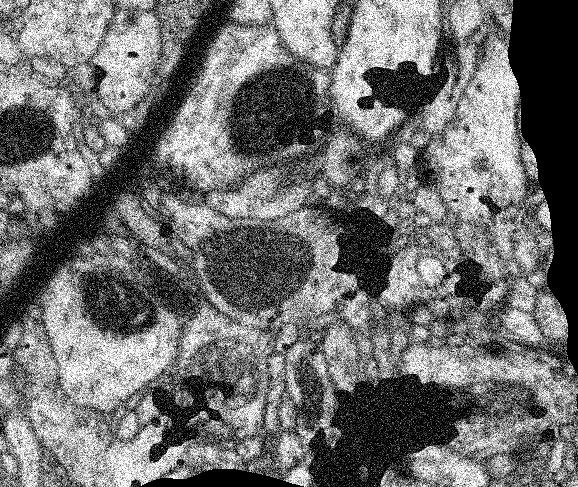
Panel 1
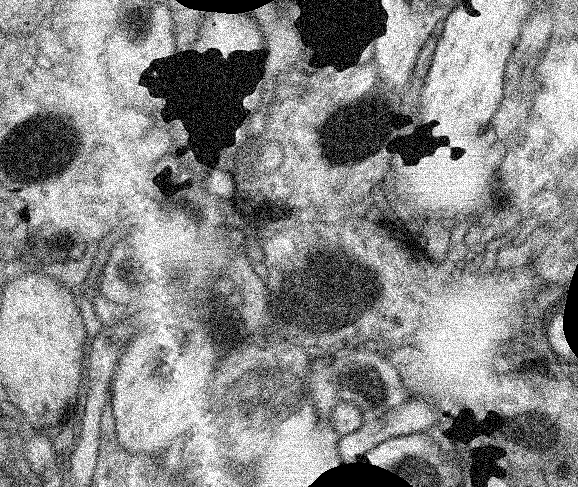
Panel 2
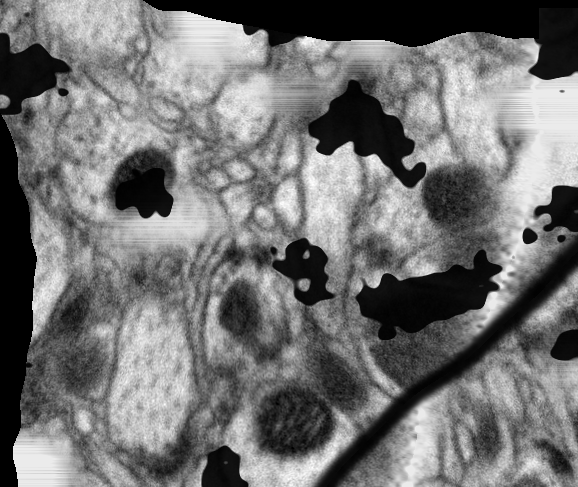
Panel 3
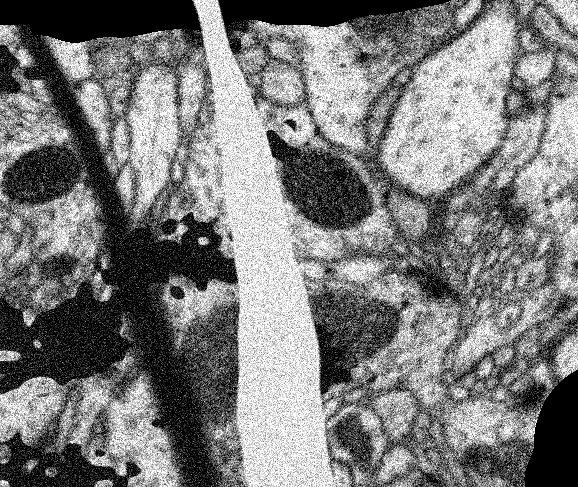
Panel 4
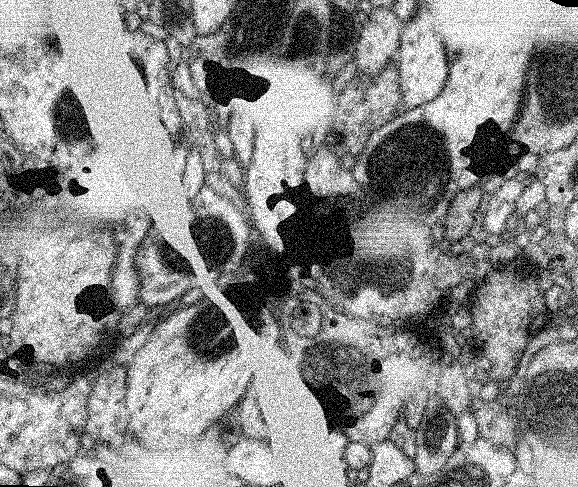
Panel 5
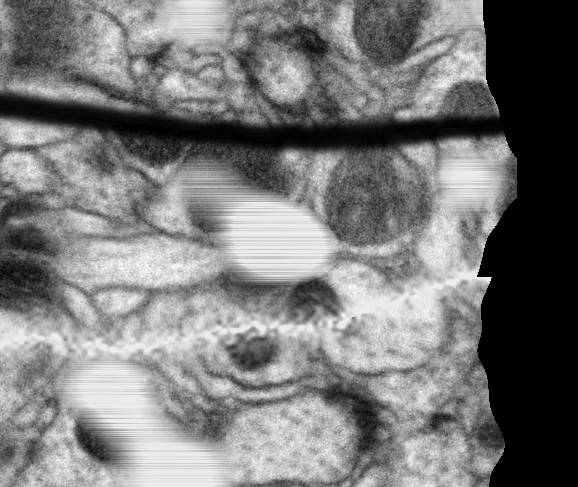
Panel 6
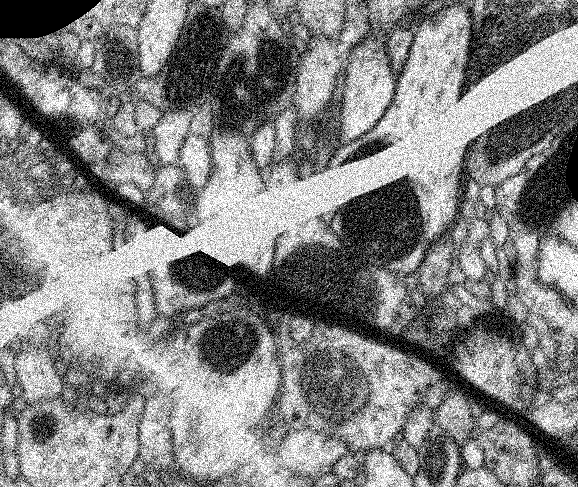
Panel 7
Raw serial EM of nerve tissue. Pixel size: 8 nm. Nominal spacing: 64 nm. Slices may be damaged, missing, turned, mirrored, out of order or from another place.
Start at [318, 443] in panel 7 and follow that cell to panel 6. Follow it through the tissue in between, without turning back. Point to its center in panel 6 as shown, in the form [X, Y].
[440, 245]

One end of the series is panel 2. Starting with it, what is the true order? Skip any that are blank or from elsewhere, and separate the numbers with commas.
2, 4, 1, 3, 6, 5, 7

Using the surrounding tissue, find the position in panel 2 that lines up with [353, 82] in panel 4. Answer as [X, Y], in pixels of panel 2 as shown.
[407, 36]

